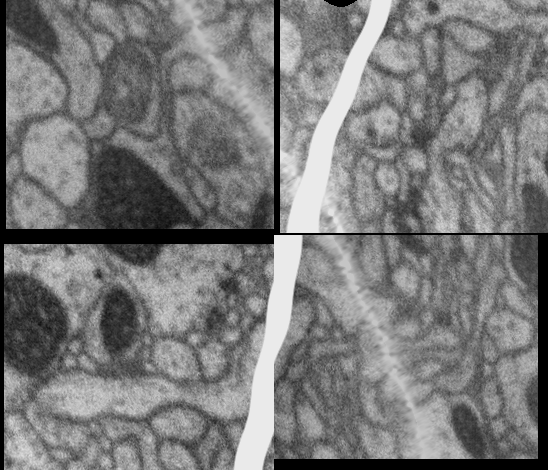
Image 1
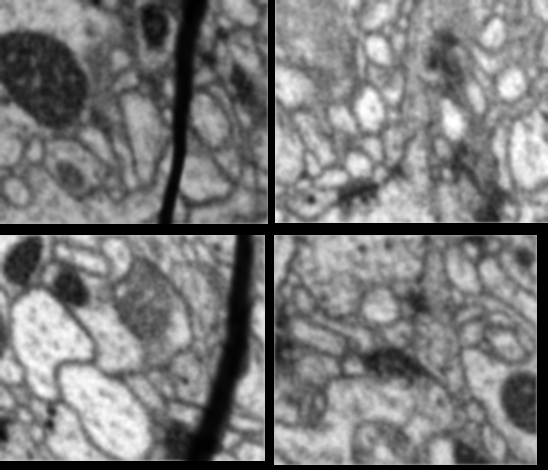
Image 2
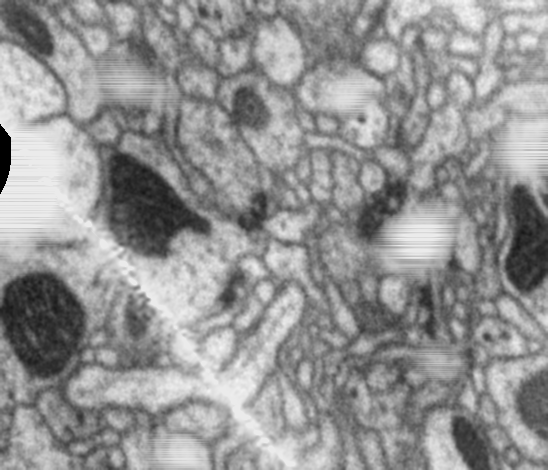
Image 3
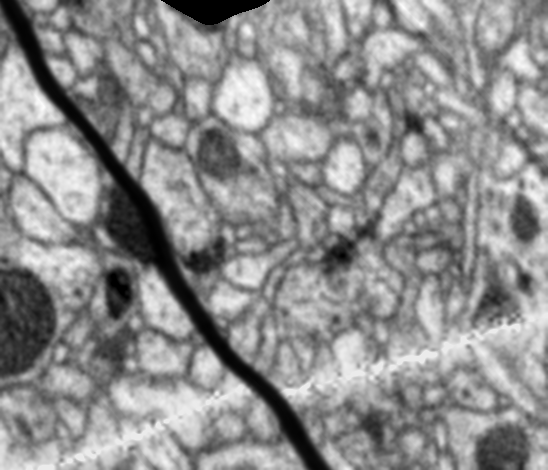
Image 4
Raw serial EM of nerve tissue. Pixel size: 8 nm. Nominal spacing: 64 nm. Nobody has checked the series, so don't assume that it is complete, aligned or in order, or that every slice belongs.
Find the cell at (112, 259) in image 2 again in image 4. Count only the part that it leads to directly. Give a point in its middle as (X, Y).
(86, 53)

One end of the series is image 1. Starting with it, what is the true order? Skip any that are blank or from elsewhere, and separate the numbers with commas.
1, 3, 4, 2

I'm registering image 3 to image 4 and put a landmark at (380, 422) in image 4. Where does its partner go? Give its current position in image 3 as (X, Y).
(420, 372)

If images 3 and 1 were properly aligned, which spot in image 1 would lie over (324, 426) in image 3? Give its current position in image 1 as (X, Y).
(335, 429)

